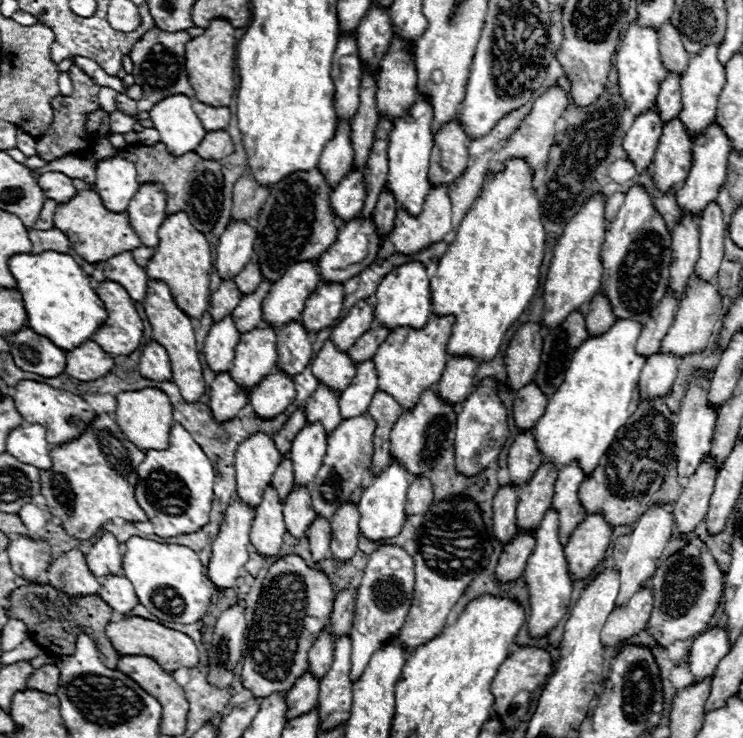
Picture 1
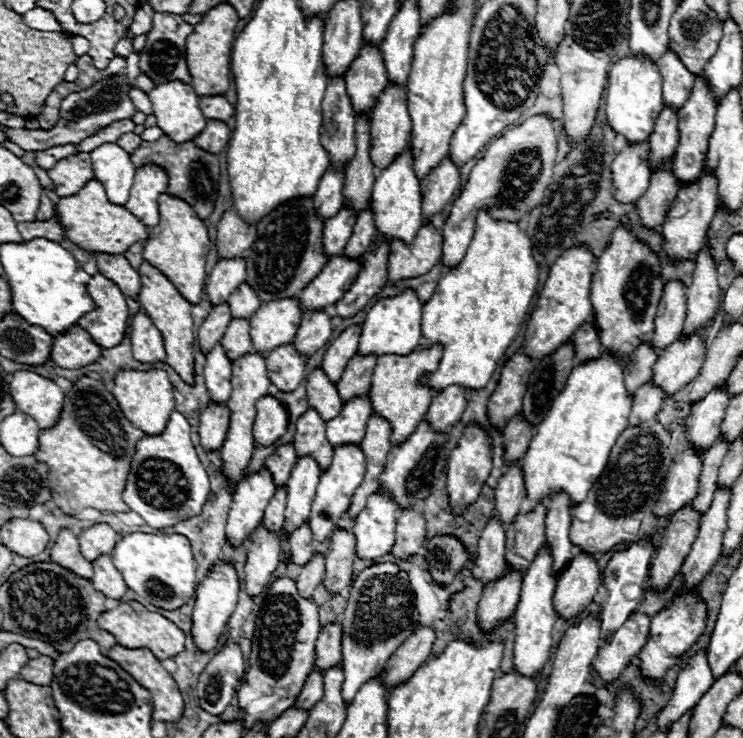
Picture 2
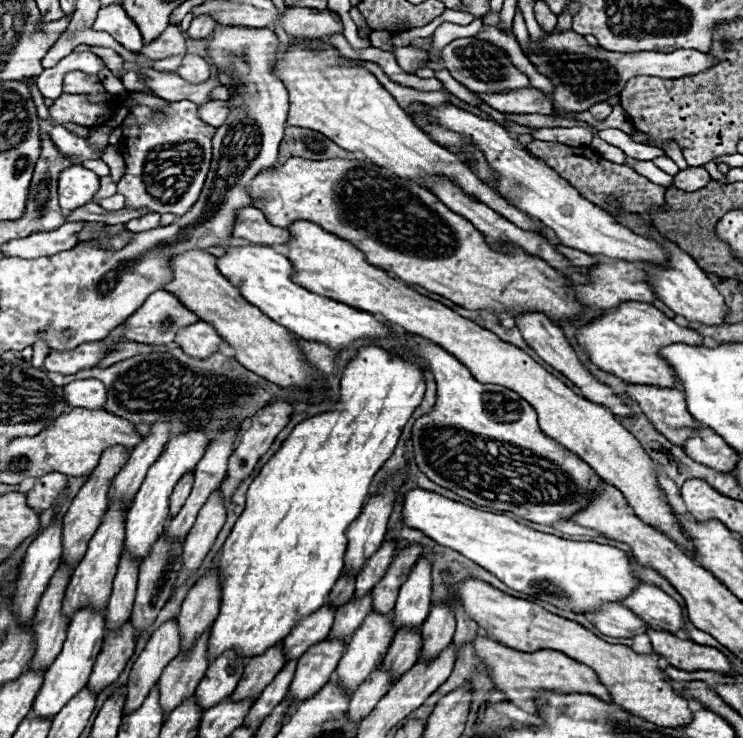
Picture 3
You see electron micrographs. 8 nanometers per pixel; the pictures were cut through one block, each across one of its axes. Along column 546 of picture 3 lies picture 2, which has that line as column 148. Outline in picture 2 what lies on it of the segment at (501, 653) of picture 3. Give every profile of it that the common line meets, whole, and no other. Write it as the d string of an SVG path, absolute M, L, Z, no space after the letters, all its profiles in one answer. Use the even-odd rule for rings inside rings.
M114 646L108 654L114 662L118 662L138 684L142 684L146 690L150 690L152 694L152 704L154 704L154 720L160 720L160 722L178 722L182 718L182 712L184 712L184 700L182 700L182 694L174 682L174 678L170 676L170 672L166 672L160 664L160 660L146 648L122 648L122 646Z

